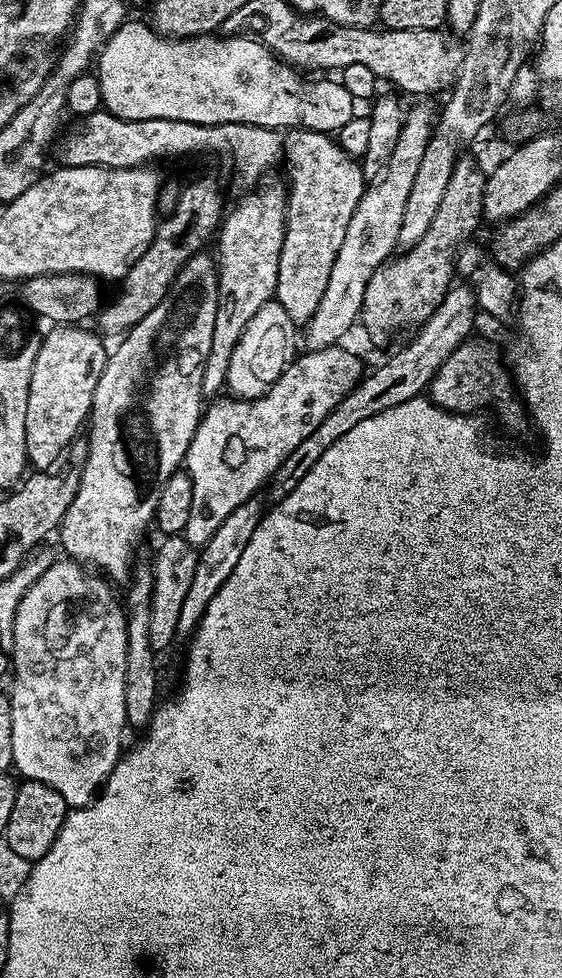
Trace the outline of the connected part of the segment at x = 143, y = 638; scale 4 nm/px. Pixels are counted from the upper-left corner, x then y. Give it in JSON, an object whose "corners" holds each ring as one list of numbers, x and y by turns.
{"corners":[[137,563,130,572,130,583,128,588,128,604,126,600,126,615,128,617,128,633,126,634,126,718,127,727,147,729,152,716,156,713,158,699,156,695,160,692,160,672,156,669,158,654,150,646,150,606,152,605,152,595,154,594,154,574,151,563]]}

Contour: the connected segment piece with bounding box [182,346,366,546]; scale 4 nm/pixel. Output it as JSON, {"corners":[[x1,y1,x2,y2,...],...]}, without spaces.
{"corners":[[344,347,301,351,278,378,278,382,266,390,266,394,253,400,216,400,203,409,186,457,186,471,193,480,193,497,190,518,186,521,182,535,189,542,197,546,210,542,210,538,214,538,214,530,218,530,218,526,222,526,222,522,226,522,226,518,230,518,230,514,242,506,242,502,257,495,263,484,265,487,266,481,276,473,276,467,295,450,298,442,310,438,310,434,322,426,322,418,330,415,334,406,338,406,338,402,342,402,342,398,346,398,346,394,350,394,350,390,360,383,366,367,350,349]]}

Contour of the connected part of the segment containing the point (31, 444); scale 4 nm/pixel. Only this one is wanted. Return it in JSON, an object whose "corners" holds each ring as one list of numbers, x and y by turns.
{"corners":[[52,326,48,329,49,332,45,334,44,340,39,341,40,349,38,354,34,358,34,366,32,367,32,373,30,374,30,394,28,395,28,401,26,402,26,450,28,451,28,462,33,469,36,470,48,470,53,467,52,464,60,455,64,452,64,447,71,442,76,436,76,431,81,431,82,425,87,421,91,411,92,411,92,399,94,398,94,390,98,386,98,378,102,374,104,369,104,364,107,363,110,352,106,347,104,349,105,341,102,339,101,333,99,331,86,328,88,326]]}

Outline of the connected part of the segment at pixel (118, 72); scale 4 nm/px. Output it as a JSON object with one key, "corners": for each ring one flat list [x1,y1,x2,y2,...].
{"corners":[[129,19,105,42,103,48,98,53,98,68,100,64,98,75,100,78,102,108,109,112,110,115,126,120,172,119,209,125,228,123,253,124,254,127,266,127,269,130,281,130,280,128,284,128,283,130,307,130,310,132,326,132,329,134,336,134,340,128,353,123,354,114,352,114,352,107,354,107,354,101,352,95,344,89,344,85,339,79,316,80,313,84,307,84,306,81,300,80,301,73,295,67,281,60,260,38,254,38,254,40,251,40,251,38,253,37,248,34,205,34,203,36,169,38,167,36,161,36,152,27,151,23,144,22,144,24,139,24,138,21]]}

